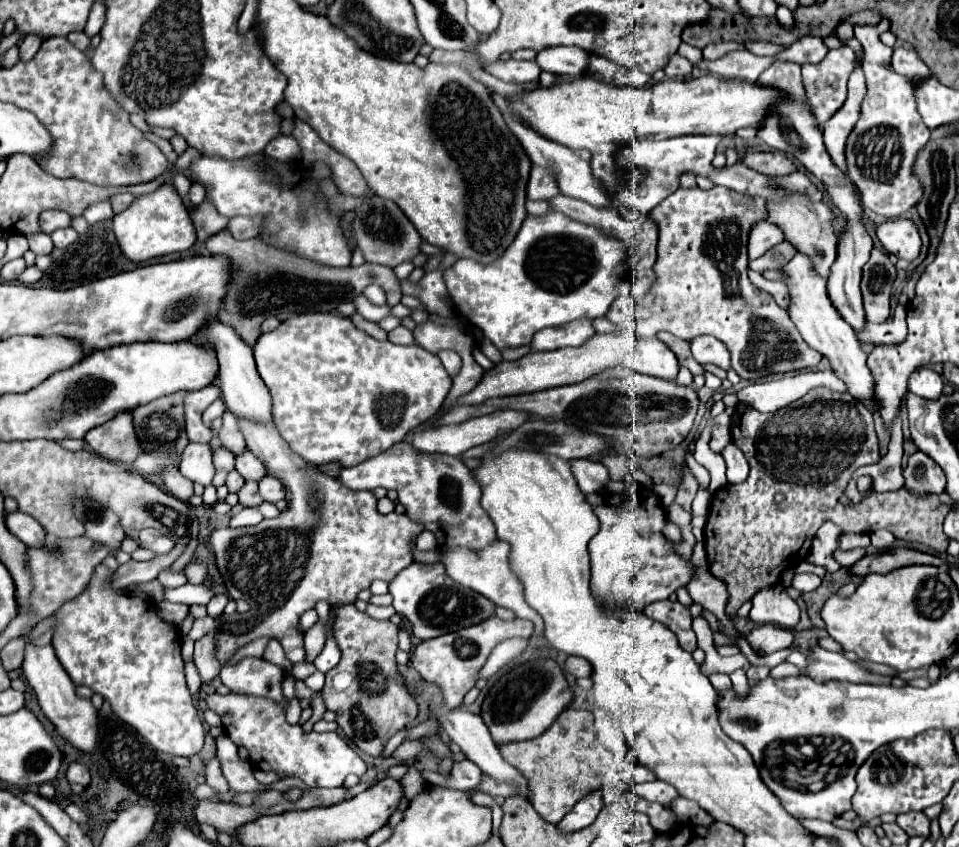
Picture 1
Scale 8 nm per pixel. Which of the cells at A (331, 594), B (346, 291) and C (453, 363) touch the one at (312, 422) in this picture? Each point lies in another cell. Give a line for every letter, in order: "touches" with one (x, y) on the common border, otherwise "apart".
A: touches (291, 447)
B: touches (318, 311)
C: touches (444, 366)

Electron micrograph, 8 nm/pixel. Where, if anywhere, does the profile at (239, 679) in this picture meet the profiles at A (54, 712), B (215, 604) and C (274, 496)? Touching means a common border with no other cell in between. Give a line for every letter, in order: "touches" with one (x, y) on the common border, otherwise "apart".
A: apart
B: apart
C: apart

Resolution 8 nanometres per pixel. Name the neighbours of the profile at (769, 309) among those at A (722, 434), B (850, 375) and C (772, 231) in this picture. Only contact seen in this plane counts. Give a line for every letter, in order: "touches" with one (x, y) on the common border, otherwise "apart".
A: apart
B: touches (802, 336)
C: touches (749, 237)

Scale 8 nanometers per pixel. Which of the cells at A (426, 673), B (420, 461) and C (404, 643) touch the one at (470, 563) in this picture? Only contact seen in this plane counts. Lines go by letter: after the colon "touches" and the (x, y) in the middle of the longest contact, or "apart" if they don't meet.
A: touches (530, 620)
B: touches (468, 548)
C: apart

